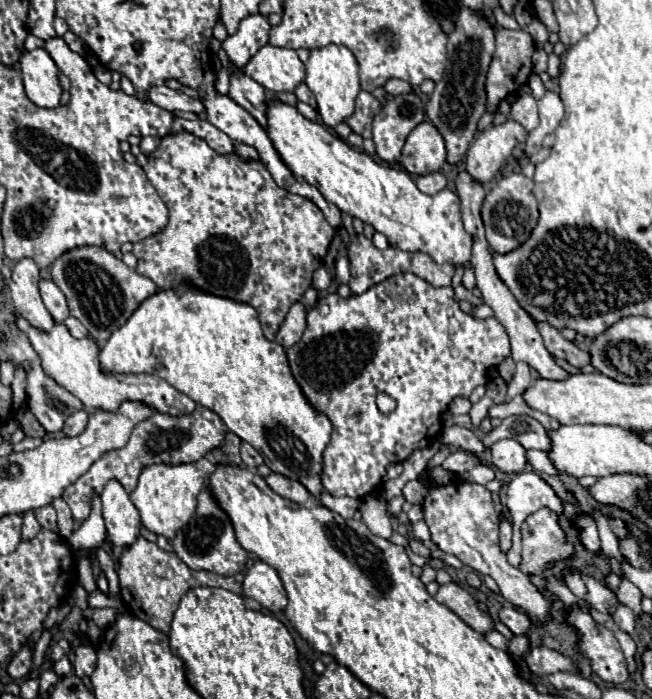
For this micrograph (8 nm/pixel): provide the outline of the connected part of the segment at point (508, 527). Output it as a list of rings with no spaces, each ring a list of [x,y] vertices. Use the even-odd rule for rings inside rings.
[[[502,518],[502,522],[500,522],[500,548],[504,552],[508,552],[510,546],[512,546],[512,524],[506,518]]]

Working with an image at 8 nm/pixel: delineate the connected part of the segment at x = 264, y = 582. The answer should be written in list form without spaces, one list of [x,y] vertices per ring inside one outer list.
[[[256,560],[248,568],[242,588],[244,596],[254,598],[272,614],[280,614],[288,604],[288,596],[278,572],[262,560]]]

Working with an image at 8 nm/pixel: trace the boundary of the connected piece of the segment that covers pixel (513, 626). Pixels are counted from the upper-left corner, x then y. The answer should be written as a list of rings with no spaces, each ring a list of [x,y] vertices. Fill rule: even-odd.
[[[504,606],[504,608],[498,612],[498,618],[500,618],[500,622],[506,624],[516,636],[526,634],[528,628],[530,628],[530,618],[528,618],[524,612],[520,612],[520,610],[512,608],[512,606]]]

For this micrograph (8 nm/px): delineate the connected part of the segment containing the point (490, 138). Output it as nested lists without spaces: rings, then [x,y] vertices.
[[[512,118],[500,126],[490,126],[488,130],[478,132],[474,144],[466,152],[468,174],[480,184],[488,184],[526,136],[528,132]]]

